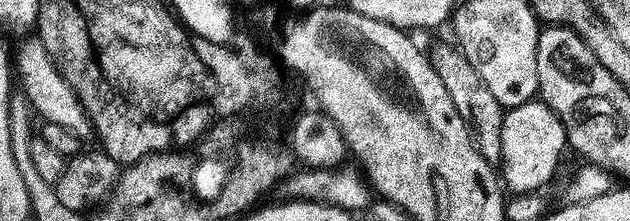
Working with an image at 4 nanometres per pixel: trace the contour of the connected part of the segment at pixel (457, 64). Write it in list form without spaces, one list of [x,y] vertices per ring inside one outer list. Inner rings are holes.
[[[453,44],[450,45],[436,46],[434,53],[429,54],[429,61],[434,66],[436,73],[440,75],[440,79],[444,81],[448,95],[452,97],[452,102],[455,104],[456,111],[474,130],[475,142],[484,159],[492,166],[499,166],[502,161],[501,135],[505,110],[502,105],[498,104],[496,97],[492,95],[484,83],[484,79],[480,79],[480,75],[476,75],[472,63],[468,63],[466,56]]]

